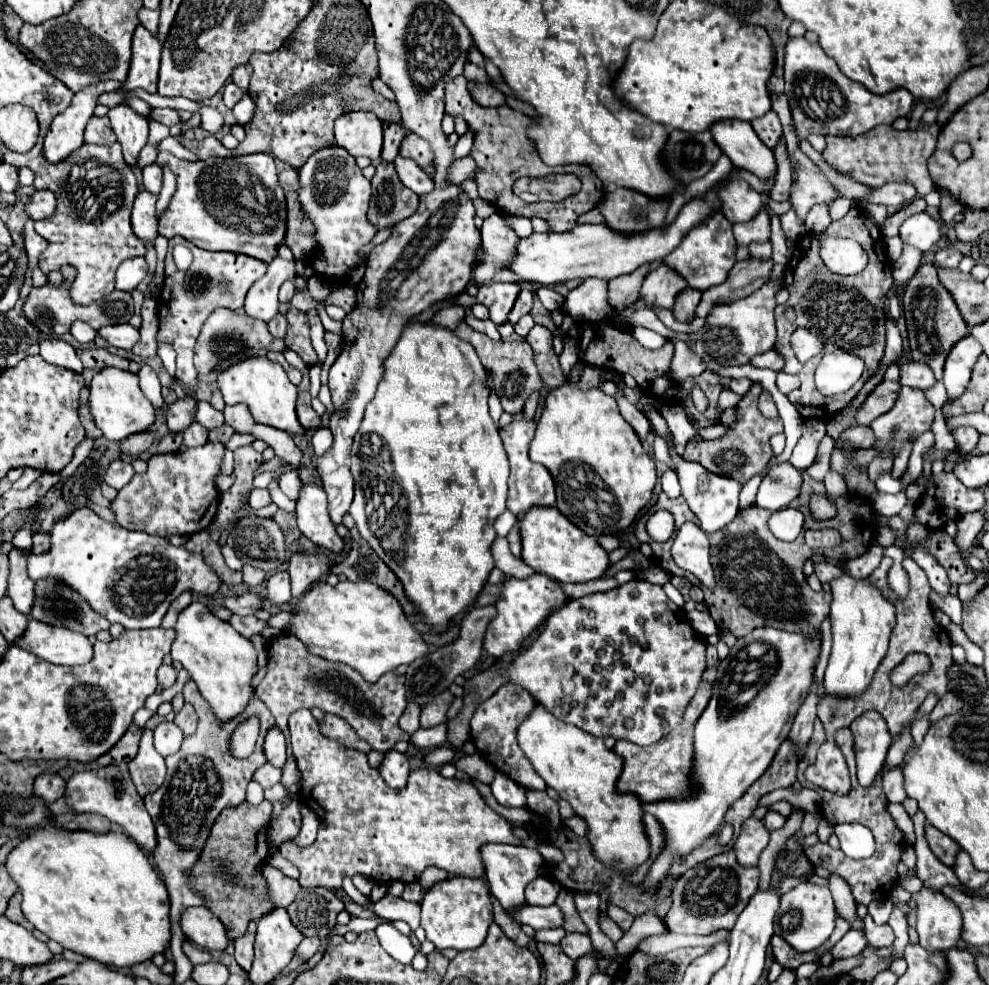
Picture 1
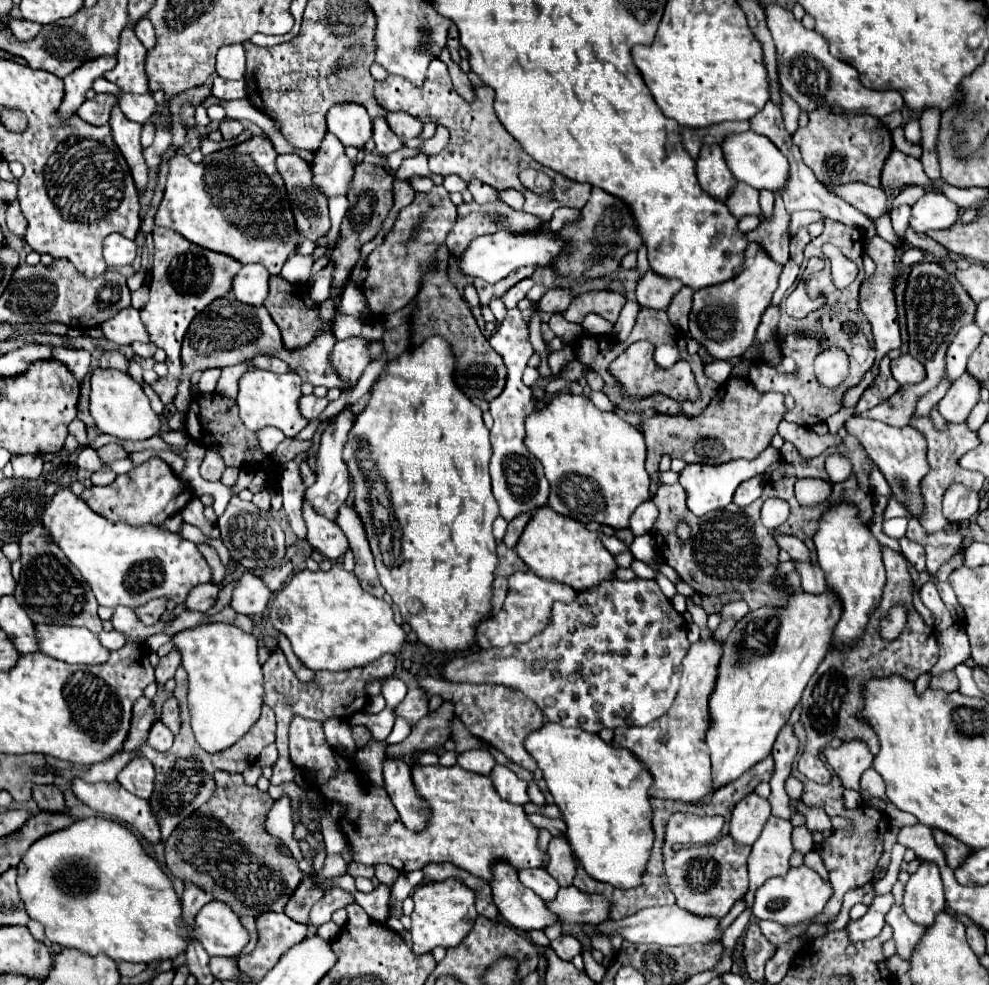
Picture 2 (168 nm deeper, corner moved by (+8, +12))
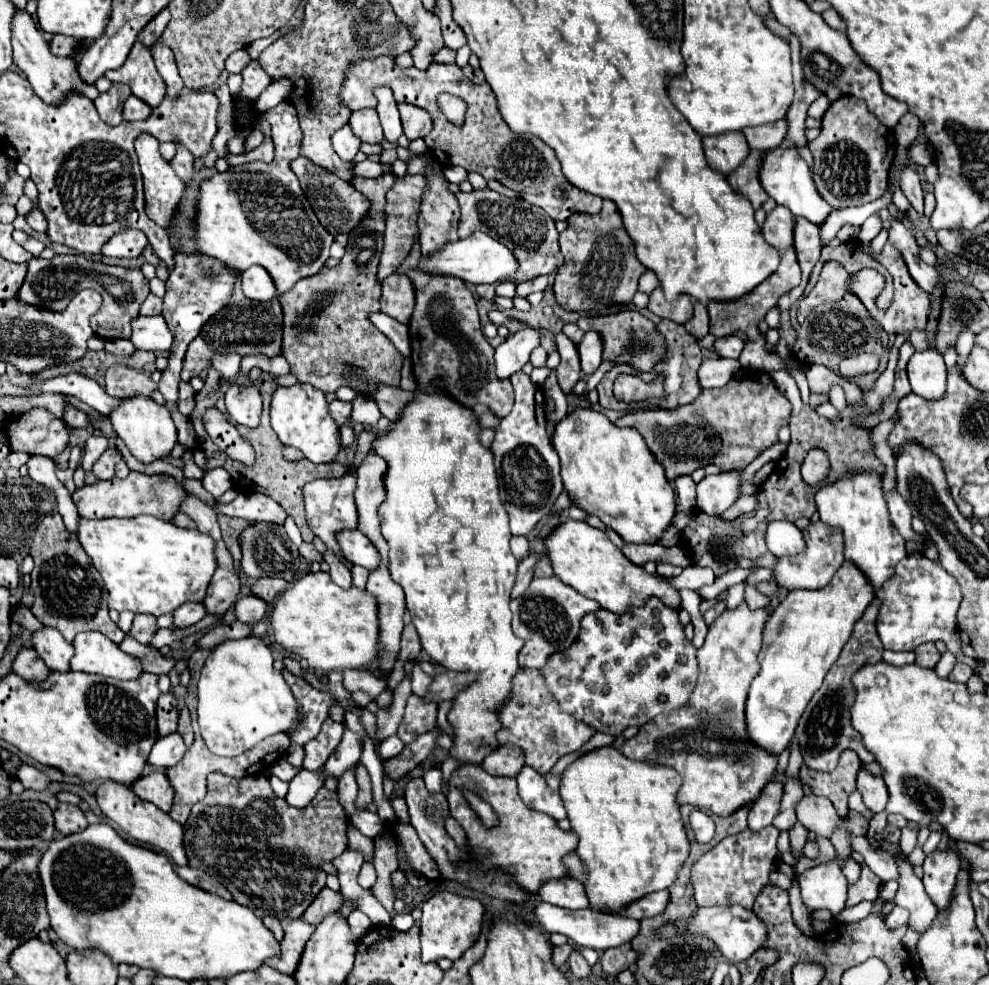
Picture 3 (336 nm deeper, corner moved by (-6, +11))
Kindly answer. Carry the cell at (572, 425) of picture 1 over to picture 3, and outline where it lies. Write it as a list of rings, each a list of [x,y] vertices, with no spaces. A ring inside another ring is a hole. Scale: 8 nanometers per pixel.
[[[575,408],[561,422],[557,422],[551,436],[551,444],[561,458],[561,478],[571,502],[587,514],[599,516],[599,520],[613,528],[625,542],[655,544],[663,530],[675,516],[675,492],[665,478],[663,466],[655,454],[647,450],[643,436],[635,428],[617,428],[603,412],[591,408]]]

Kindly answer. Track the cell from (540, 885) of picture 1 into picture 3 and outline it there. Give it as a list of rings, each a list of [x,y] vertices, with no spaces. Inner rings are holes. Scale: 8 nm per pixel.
[[[557,878],[555,882],[543,882],[543,888],[539,888],[537,896],[549,904],[555,904],[567,910],[589,906],[583,884],[577,882],[575,878]]]

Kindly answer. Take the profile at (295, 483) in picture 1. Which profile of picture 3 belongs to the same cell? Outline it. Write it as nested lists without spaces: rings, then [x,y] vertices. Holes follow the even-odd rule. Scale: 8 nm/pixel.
[[[325,548],[325,552],[323,552],[323,558],[325,558],[325,562],[331,566],[329,574],[331,574],[333,582],[335,582],[335,584],[339,584],[341,588],[351,586],[351,572],[349,572],[349,568],[347,568],[345,564],[341,564],[341,562],[339,562],[339,558],[335,558],[327,548]]]

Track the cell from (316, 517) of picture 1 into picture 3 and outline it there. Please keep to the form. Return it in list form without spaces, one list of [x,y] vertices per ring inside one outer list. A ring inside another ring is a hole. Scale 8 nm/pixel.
[[[341,530],[339,534],[335,534],[335,538],[347,562],[359,564],[367,570],[373,570],[379,566],[379,552],[359,530]]]

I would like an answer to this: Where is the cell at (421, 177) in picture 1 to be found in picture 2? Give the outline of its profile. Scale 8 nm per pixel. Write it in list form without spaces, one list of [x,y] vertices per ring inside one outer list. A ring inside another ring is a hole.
[[[375,117],[373,119],[373,141],[377,145],[377,151],[381,155],[389,155],[397,149],[401,149],[401,141],[397,139],[397,135],[389,129],[385,117]]]

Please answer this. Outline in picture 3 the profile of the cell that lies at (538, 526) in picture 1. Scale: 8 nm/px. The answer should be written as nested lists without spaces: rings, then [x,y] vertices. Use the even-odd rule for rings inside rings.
[[[573,518],[563,520],[557,528],[553,528],[553,532],[549,532],[547,538],[543,538],[543,546],[555,576],[579,594],[597,600],[605,610],[623,614],[631,604],[643,606],[649,596],[657,596],[667,606],[679,608],[679,592],[671,584],[667,584],[661,576],[647,574],[641,566],[629,562],[603,530],[593,528],[587,522]]]

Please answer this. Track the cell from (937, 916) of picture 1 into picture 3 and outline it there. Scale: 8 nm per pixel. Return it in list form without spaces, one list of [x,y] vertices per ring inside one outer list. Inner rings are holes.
[[[935,850],[923,862],[923,884],[927,896],[937,910],[949,906],[957,884],[957,872],[961,868],[959,854],[955,850]]]

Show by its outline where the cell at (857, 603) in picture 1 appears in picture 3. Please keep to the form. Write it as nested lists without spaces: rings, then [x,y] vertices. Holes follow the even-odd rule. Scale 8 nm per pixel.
[[[855,472],[831,486],[821,488],[815,494],[815,502],[821,522],[843,532],[845,560],[853,562],[867,576],[871,586],[879,590],[879,586],[883,586],[883,582],[895,574],[897,562],[907,556],[905,540],[889,520],[887,504],[881,492],[881,480],[873,472]]]

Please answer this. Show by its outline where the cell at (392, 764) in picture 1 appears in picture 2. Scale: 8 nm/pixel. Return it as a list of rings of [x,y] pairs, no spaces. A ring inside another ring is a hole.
[[[385,759],[383,777],[385,789],[403,825],[415,833],[423,831],[431,819],[431,807],[415,789],[415,783],[411,779],[411,767],[401,759]]]

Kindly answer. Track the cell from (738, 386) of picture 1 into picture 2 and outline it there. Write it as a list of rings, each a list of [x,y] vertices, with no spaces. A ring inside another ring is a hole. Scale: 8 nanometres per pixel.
[[[713,359],[713,361],[709,361],[709,363],[703,367],[705,377],[709,377],[711,381],[717,381],[719,385],[729,379],[731,369],[733,369],[733,365],[731,365],[729,361],[719,361],[719,359]]]

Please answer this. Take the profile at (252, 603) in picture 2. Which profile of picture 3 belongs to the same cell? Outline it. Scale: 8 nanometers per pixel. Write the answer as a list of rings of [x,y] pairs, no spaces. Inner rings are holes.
[[[245,594],[235,604],[237,620],[247,622],[249,626],[263,620],[265,614],[267,614],[267,602],[263,602],[263,598],[255,598],[255,594]]]

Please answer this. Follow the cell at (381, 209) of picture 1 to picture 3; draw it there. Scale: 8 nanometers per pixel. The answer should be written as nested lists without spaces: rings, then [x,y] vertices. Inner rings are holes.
[[[383,174],[375,180],[355,176],[351,184],[369,200],[369,212],[359,220],[355,230],[349,232],[343,260],[335,268],[323,268],[319,274],[299,280],[287,294],[277,294],[285,314],[281,356],[289,362],[291,374],[295,374],[299,382],[313,384],[323,392],[335,392],[339,386],[355,388],[359,380],[347,378],[345,364],[365,370],[369,384],[359,382],[357,390],[369,390],[377,382],[399,386],[403,356],[399,356],[399,350],[391,346],[389,338],[369,322],[369,312],[379,310],[381,284],[375,272],[383,250],[385,194],[395,184],[395,178],[395,174]]]

